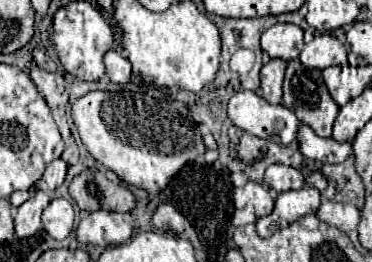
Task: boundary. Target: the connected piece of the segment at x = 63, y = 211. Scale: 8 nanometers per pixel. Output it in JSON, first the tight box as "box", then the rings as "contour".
{"box":[41,198,75,240],"contour":[[[53,198],[41,216],[43,228],[55,240],[65,240],[71,234],[73,220],[75,220],[75,210],[73,210],[71,202],[65,198]]]}

